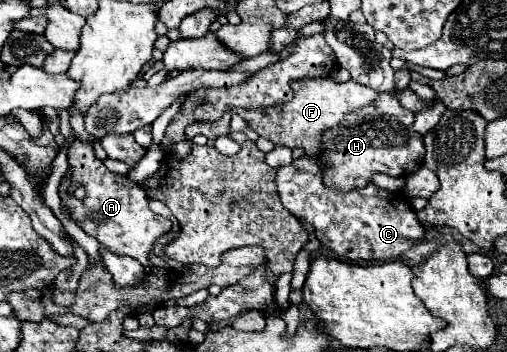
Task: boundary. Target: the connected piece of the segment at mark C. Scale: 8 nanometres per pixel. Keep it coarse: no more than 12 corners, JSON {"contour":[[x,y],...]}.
{"contour":[[317,156],[277,170],[281,204],[349,262],[399,258],[423,236],[375,184],[331,190]]}

